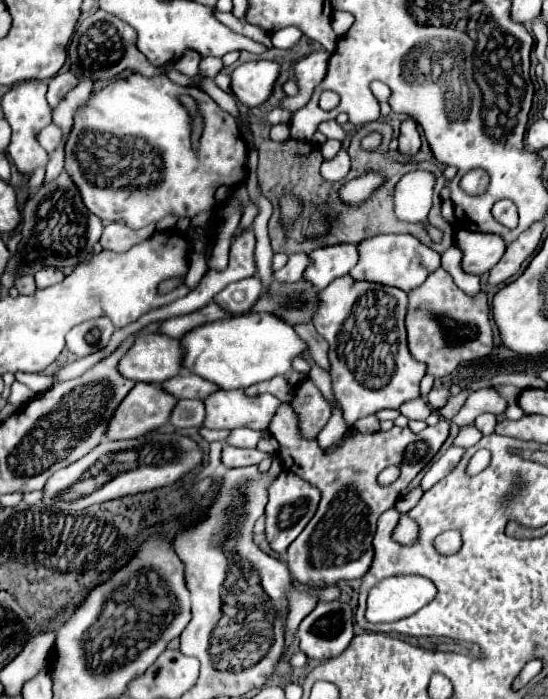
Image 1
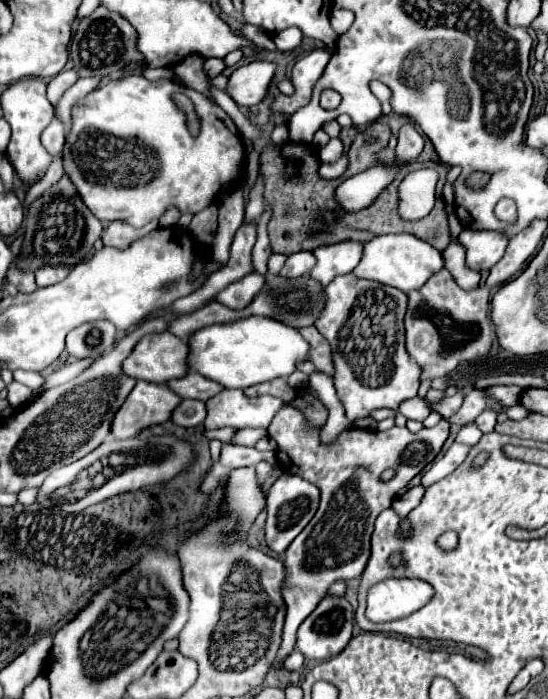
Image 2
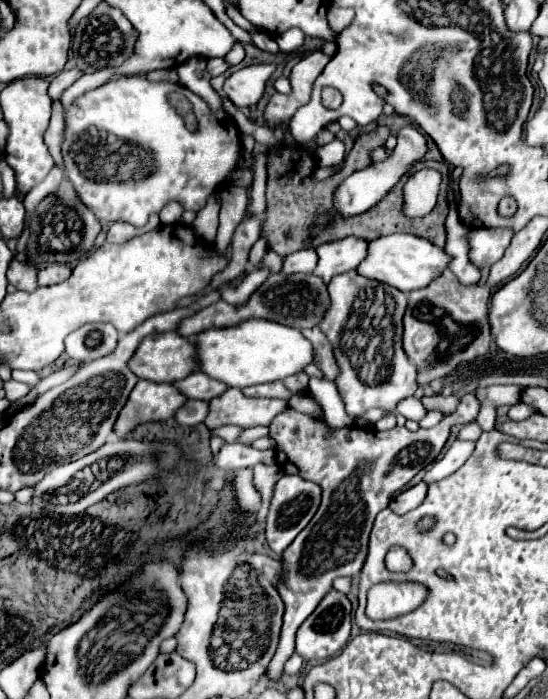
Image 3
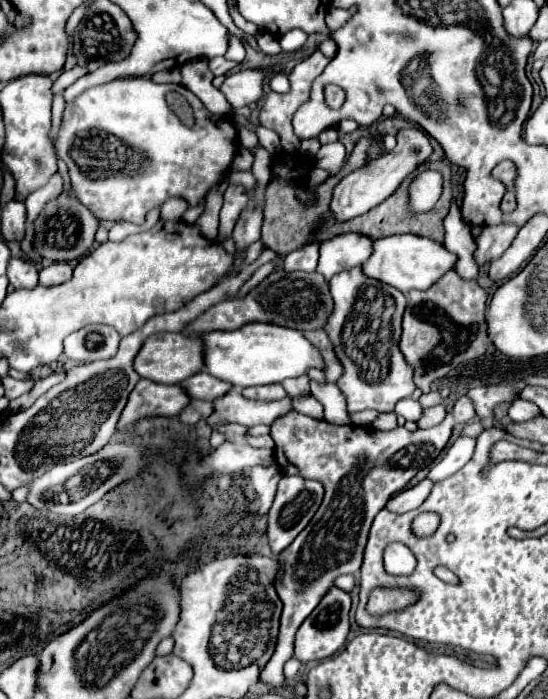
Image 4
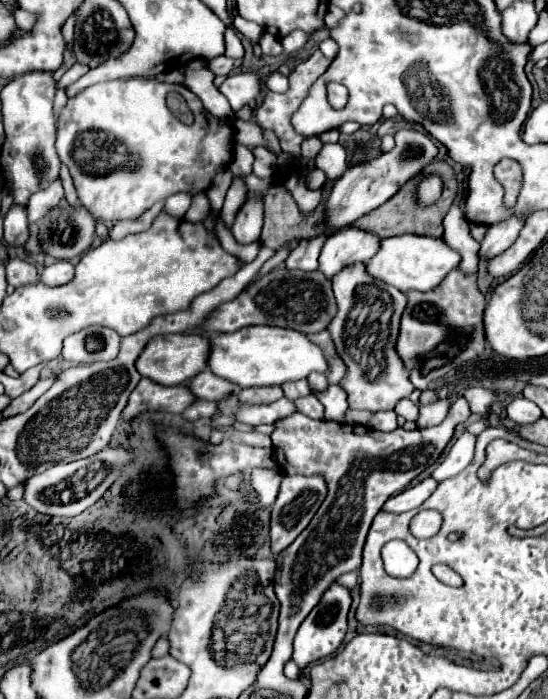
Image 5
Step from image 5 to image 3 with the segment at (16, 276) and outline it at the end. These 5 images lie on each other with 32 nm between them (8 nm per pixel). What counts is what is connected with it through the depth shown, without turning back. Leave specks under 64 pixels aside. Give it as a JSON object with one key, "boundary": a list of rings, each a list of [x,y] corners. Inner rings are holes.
{"boundary":[[[12,260],[10,268],[8,268],[8,282],[12,286],[16,286],[18,290],[24,292],[32,292],[38,284],[36,284],[36,270],[34,268],[26,268],[22,262]]]}

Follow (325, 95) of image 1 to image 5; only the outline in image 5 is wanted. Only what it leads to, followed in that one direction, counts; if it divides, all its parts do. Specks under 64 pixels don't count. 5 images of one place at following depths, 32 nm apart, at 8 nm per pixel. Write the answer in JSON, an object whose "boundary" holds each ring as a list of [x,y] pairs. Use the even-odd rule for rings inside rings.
{"boundary":[[[331,82],[327,85],[327,96],[333,108],[342,109],[348,100],[348,90],[341,84]]]}

